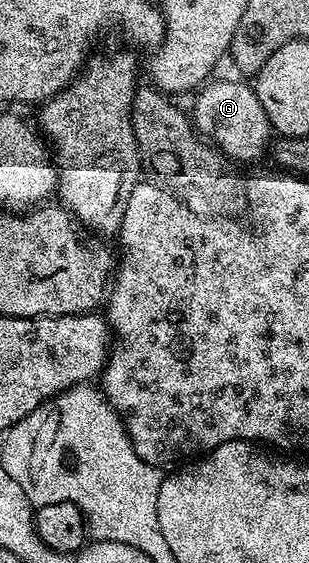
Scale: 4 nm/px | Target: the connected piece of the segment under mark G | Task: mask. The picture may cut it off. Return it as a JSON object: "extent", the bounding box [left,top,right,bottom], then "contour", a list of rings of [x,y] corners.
{"extent":[190,80,272,161],"contour":[[[213,80],[205,84],[196,94],[194,111],[190,113],[193,127],[220,148],[229,160],[252,161],[269,146],[272,130],[265,110],[258,101],[255,90],[244,81],[222,82]]]}

